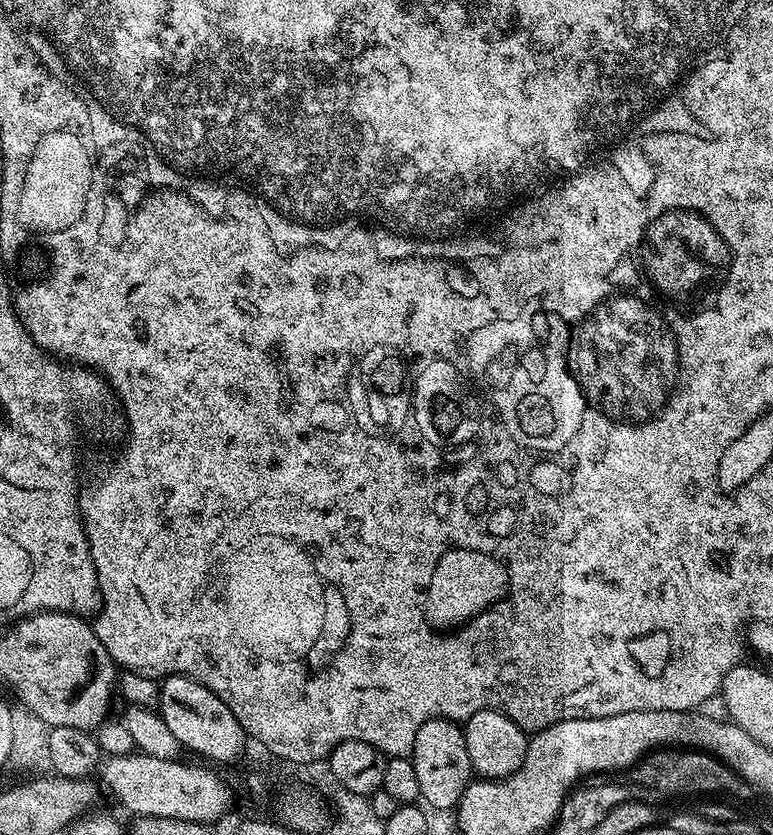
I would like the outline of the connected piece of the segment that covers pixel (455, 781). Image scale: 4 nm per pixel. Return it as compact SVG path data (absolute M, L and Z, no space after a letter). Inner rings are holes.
M438 719L426 722L418 730L418 738L414 738L410 759L414 774L418 774L420 800L429 809L437 808L440 812L447 808L448 811L455 809L474 776L463 727L454 720Z

